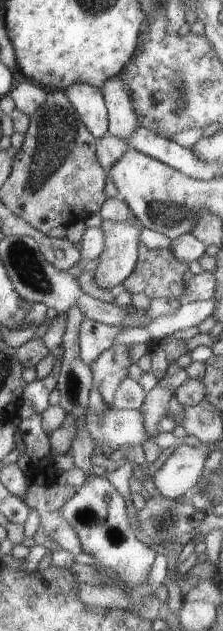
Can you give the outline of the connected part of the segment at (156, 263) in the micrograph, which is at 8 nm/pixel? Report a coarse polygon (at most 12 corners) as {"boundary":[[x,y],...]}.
{"boundary":[[141,244],[122,283],[131,295],[181,299],[187,264],[168,264],[169,248]]}

